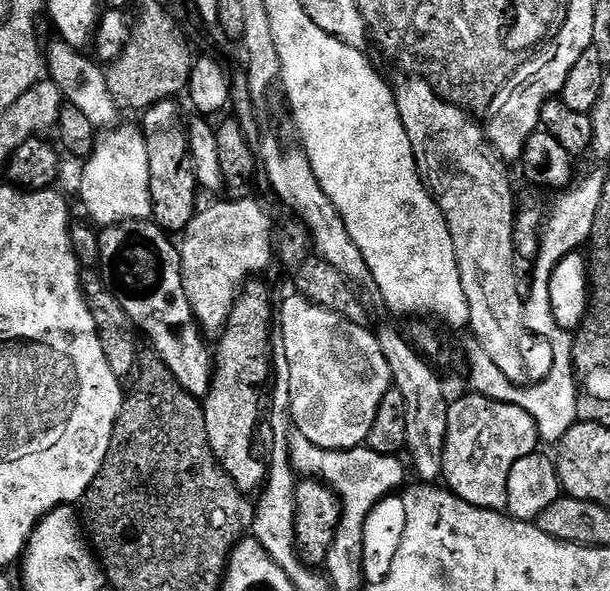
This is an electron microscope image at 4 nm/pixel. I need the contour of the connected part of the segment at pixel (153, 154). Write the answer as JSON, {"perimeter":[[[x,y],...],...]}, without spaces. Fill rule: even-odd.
{"perimeter":[[[177,101],[161,102],[152,109],[145,111],[144,133],[148,148],[148,158],[151,160],[151,200],[152,200],[152,221],[165,230],[170,236],[181,235],[188,228],[193,220],[196,211],[199,209],[198,194],[200,187],[197,176],[194,174],[193,157],[190,154],[190,138],[187,134],[187,123],[183,120],[182,110],[178,107]]]}

